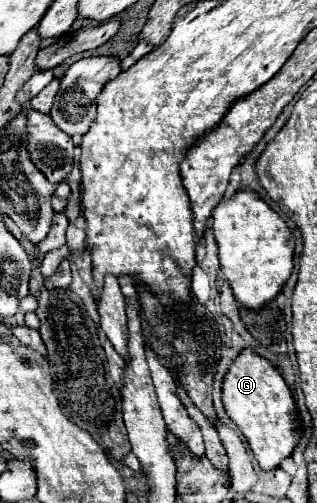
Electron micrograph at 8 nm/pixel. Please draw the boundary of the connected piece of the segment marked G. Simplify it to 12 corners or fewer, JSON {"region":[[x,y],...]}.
{"region":[[244,349],[222,383],[228,417],[258,465],[298,445],[282,375]]}

